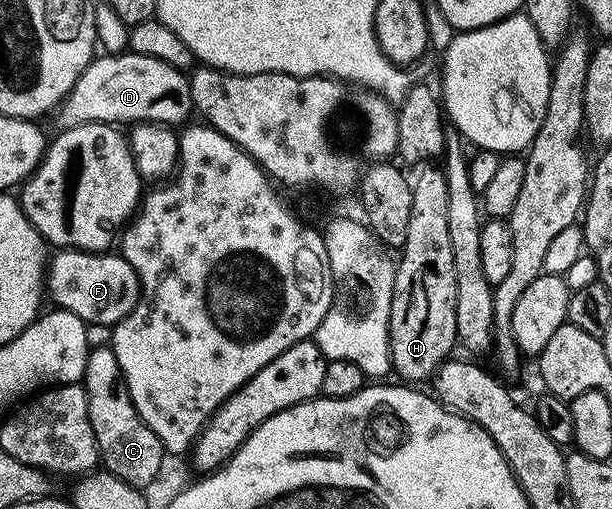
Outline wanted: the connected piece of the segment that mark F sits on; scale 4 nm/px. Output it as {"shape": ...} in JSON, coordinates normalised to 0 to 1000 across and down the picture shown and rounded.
{"shape":[[[100,489],[93,503],[82,507],[77,517],[77,580],[87,585],[95,605],[123,615],[123,623],[134,627],[141,639],[160,635],[173,646],[183,644],[201,623],[208,623],[221,607],[230,582],[230,554],[224,530],[211,519],[194,497],[147,497]]]}

